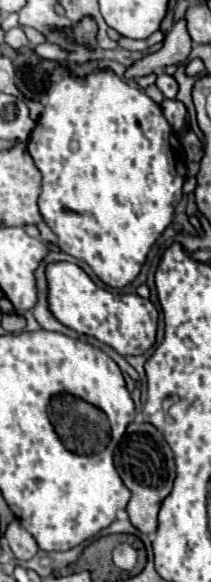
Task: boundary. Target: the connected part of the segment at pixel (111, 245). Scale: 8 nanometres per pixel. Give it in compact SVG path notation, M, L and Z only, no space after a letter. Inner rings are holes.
M108 69L98 71L98 73L92 73L92 75L86 77L84 81L78 81L78 79L74 79L74 77L64 77L60 83L56 83L56 85L46 93L46 97L42 99L42 103L44 103L44 111L42 111L40 119L36 121L36 127L34 127L34 131L32 131L30 139L28 139L28 151L30 151L30 155L32 155L34 163L36 163L36 167L38 167L40 173L42 173L42 193L40 193L40 199L38 199L42 219L44 219L44 223L58 235L58 247L60 247L64 253L68 253L68 255L72 255L72 257L76 257L76 259L80 259L80 261L86 261L86 263L92 267L92 271L94 271L106 285L120 289L120 287L132 283L132 281L138 277L138 273L140 273L140 269L142 269L142 265L144 265L144 261L146 261L146 255L148 255L150 249L152 249L152 245L158 241L158 237L162 235L162 231L172 223L174 207L176 207L176 203L182 199L182 183L184 183L184 179L186 179L186 163L184 163L182 145L178 145L180 141L178 141L178 137L174 135L174 131L172 131L172 127L168 125L168 121L164 119L160 105L156 105L142 89L128 85L126 81L122 81L116 73L112 73L112 71L108 71ZM102 213L140 213L140 223L134 221L134 219L126 219L126 217L122 217L122 215L116 215L114 219L108 219L108 221L102 223L102 219L100 219Z

